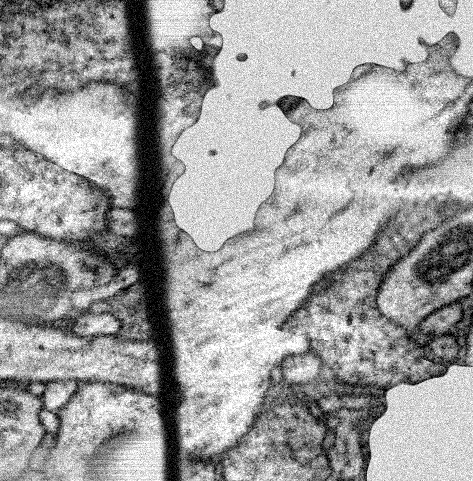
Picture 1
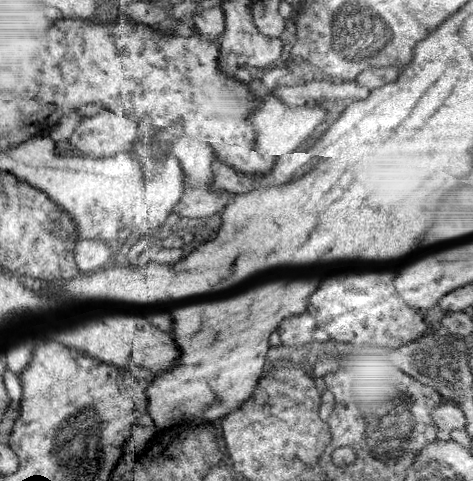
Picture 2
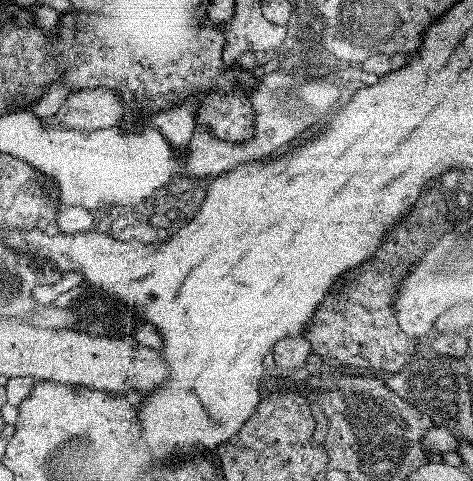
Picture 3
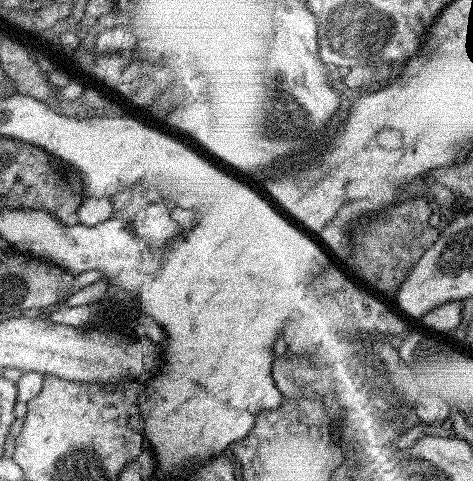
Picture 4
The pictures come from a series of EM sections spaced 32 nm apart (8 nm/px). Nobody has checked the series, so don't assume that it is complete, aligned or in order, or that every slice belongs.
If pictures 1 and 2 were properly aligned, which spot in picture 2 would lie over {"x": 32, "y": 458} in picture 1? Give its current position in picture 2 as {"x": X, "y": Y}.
{"x": 0, "y": 432}

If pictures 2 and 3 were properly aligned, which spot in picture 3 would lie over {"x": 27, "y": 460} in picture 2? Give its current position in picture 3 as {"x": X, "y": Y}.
{"x": 21, "y": 478}

